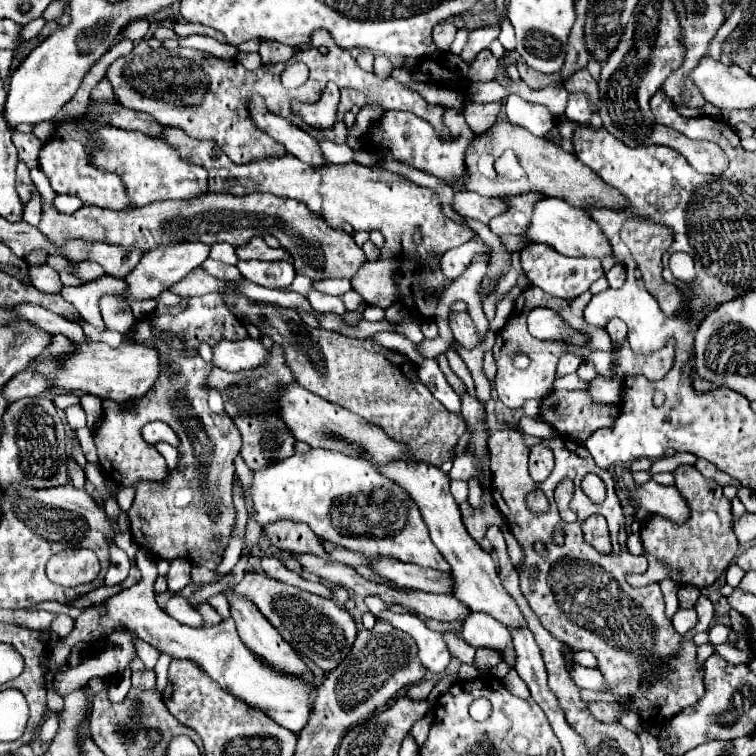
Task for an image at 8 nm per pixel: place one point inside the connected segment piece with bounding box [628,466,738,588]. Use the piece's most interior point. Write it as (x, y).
(697, 552)

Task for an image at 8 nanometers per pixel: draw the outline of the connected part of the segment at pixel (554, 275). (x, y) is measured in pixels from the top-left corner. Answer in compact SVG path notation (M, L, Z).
M532 244L532 246L524 248L522 250L522 268L524 268L524 274L530 278L530 284L542 288L550 296L564 298L564 300L580 296L582 292L586 292L590 288L592 282L596 282L604 274L600 260L560 256L560 252L556 252L554 248L548 248L548 244Z

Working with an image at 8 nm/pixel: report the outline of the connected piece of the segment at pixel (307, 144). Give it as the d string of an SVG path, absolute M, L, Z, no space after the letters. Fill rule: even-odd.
M252 96L252 100L248 100L248 108L252 108L252 120L256 120L256 124L260 124L260 128L264 128L268 136L284 144L290 154L314 166L322 166L326 162L316 140L302 128L284 120L282 116L272 116L272 112L264 108L264 100L260 100L260 96Z

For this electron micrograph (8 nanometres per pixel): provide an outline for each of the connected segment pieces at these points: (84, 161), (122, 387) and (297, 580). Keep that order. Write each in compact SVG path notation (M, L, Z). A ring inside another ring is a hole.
M72 120L70 124L58 124L54 138L48 144L44 144L40 150L40 158L38 158L40 170L48 176L54 192L58 192L58 194L78 196L82 202L96 204L100 208L112 208L112 210L128 208L130 202L124 194L122 180L116 174L96 170L90 164L90 158L88 158L90 146L92 146L92 142L86 138L82 126L78 126L76 120Z
M84 342L76 346L76 356L68 356L68 360L64 360L64 368L60 368L60 372L52 372L52 364L48 364L48 360L40 360L40 372L44 372L44 376L52 376L52 380L56 380L56 388L80 390L98 398L124 402L150 390L158 376L158 356L154 348L132 342L124 342L118 348L110 348L104 342Z
M263 557L261 567L269 577L285 582L288 585L304 588L304 584L310 582L301 578L298 573L287 569L276 557Z

